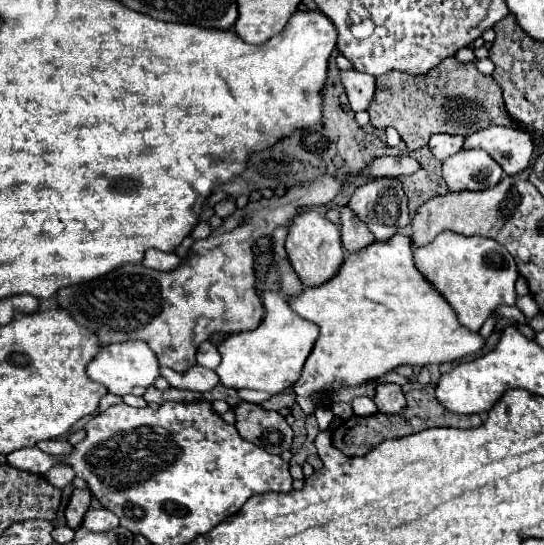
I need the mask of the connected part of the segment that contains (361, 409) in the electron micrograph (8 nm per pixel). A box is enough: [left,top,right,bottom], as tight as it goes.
[351,397,377,417]

